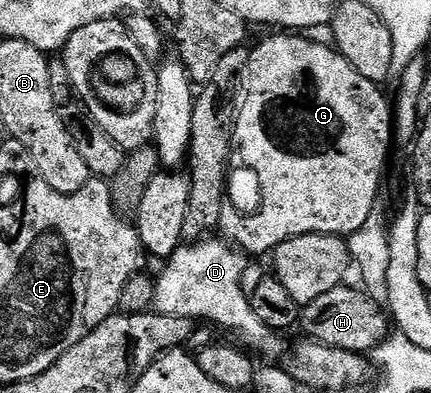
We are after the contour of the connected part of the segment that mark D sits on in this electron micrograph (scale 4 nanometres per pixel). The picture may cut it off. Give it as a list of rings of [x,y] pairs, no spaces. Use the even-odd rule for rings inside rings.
[[[221,239],[213,240],[183,243],[170,255],[166,270],[155,279],[157,286],[153,303],[156,312],[194,319],[202,317],[202,322],[222,325],[223,328],[238,333],[254,354],[284,358],[287,353],[287,344],[281,338],[284,336],[278,330],[262,325],[259,315],[255,315],[253,309],[243,307],[241,276],[247,264],[246,258],[232,244]]]

